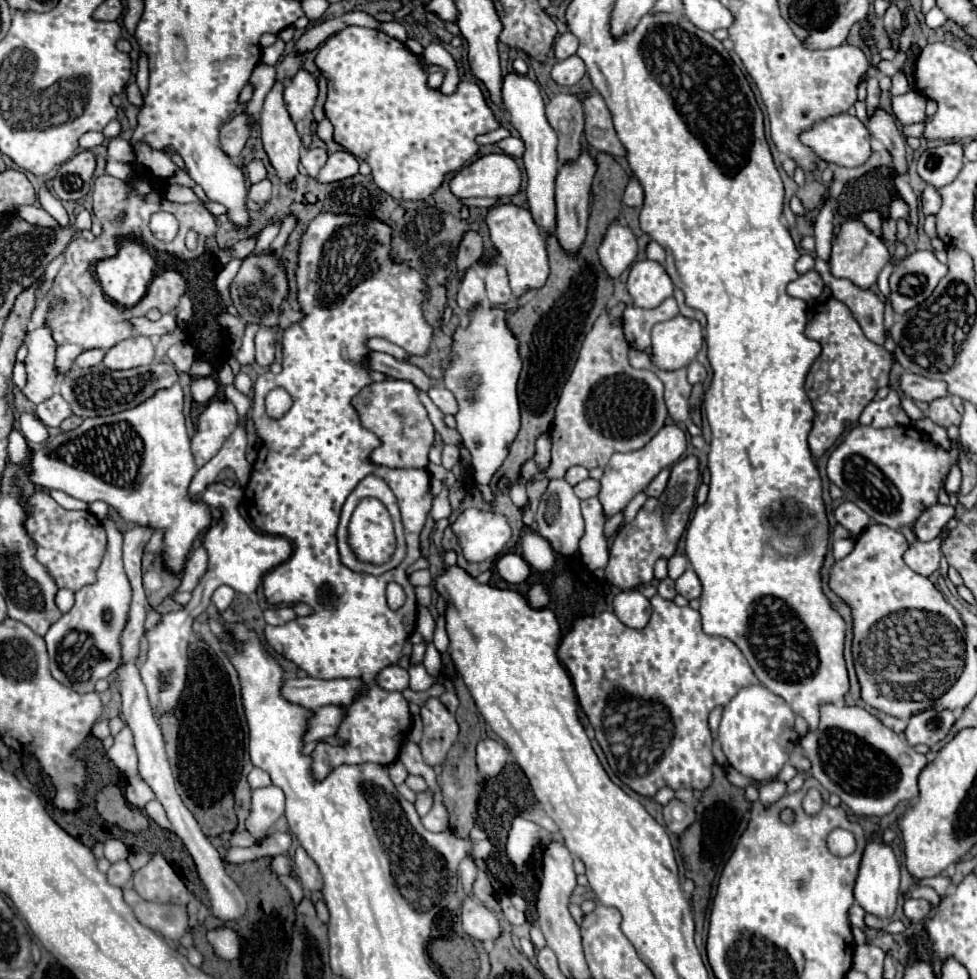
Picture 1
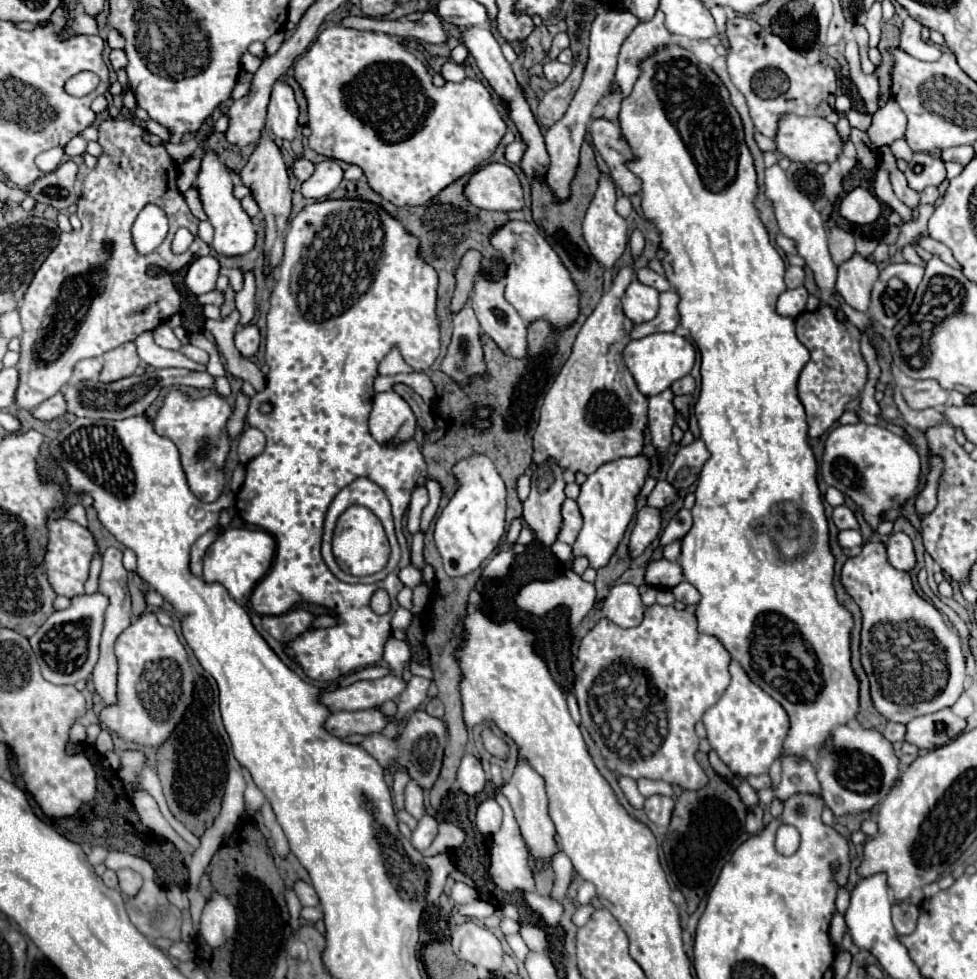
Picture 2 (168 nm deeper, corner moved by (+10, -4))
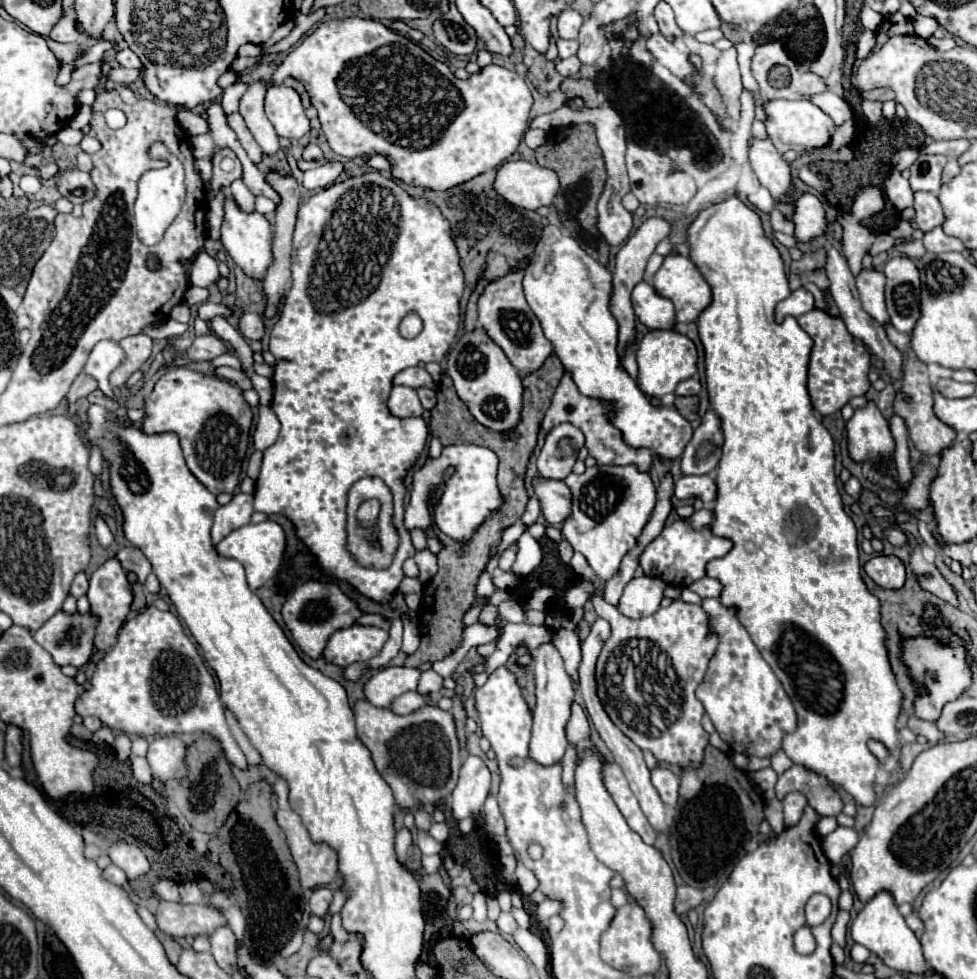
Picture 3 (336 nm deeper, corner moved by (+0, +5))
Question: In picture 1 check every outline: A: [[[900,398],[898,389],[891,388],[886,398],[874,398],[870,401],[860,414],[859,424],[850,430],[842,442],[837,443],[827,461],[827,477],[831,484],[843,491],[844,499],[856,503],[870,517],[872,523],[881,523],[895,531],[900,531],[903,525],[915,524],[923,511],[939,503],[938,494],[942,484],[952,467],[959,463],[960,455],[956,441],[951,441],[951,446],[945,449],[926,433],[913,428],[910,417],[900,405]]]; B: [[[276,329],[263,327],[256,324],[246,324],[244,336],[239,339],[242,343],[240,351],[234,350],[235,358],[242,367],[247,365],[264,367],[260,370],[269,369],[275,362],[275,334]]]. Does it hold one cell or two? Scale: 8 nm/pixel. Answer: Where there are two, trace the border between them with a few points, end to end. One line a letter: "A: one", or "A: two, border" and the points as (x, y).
A: two, border (859, 424), (876, 428), (898, 425), (910, 426)
B: two, border (259, 326), (254, 335), (255, 364)

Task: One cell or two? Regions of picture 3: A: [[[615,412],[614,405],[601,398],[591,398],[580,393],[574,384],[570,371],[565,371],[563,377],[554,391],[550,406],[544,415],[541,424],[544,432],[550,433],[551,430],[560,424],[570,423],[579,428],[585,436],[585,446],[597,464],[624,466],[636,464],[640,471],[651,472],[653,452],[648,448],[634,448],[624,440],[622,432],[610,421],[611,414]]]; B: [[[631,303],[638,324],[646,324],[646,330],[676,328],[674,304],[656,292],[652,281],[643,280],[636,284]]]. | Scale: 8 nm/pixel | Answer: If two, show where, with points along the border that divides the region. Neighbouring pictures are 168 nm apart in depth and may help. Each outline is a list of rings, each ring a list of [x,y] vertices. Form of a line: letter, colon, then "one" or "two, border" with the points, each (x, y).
A: one
B: one

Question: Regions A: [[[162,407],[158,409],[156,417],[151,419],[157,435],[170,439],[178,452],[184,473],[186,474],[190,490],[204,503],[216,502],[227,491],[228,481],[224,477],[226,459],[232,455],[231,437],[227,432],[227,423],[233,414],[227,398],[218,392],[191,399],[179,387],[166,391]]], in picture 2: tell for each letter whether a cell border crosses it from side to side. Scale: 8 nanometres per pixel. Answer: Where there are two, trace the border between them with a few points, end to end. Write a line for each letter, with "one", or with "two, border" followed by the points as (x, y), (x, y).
A: one

